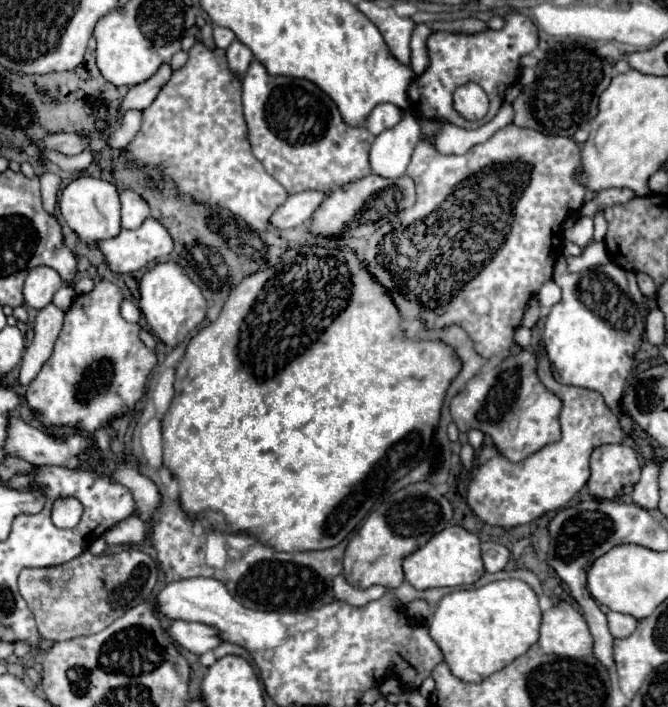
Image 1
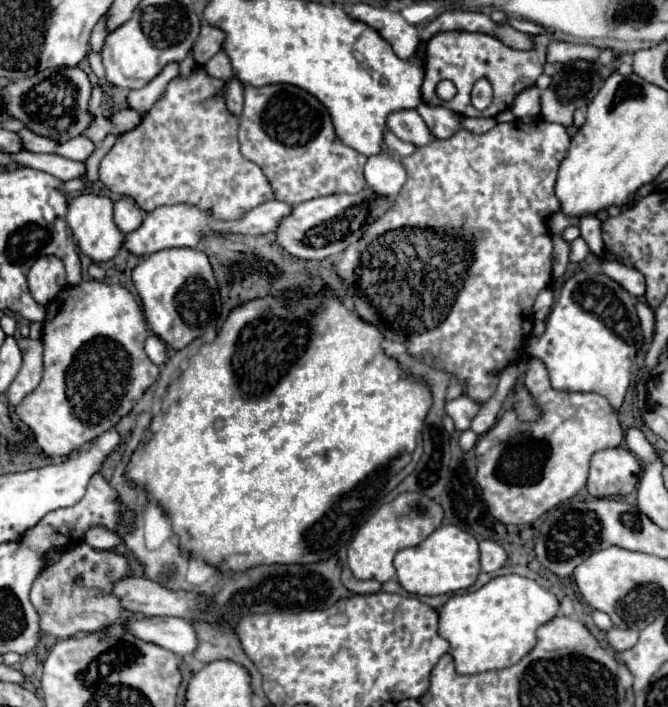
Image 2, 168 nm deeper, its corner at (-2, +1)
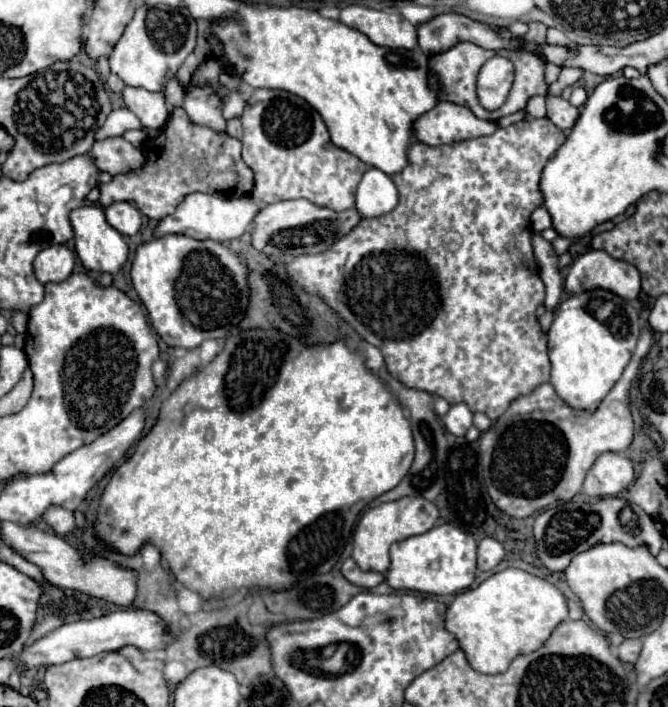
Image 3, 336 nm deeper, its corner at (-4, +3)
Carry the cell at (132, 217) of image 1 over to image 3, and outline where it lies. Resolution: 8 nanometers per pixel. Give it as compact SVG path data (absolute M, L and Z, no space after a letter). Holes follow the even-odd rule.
M120 201L120 203L112 203L106 211L106 219L108 223L118 229L122 235L134 235L140 231L142 225L142 213L138 211L138 207L134 207L128 201Z

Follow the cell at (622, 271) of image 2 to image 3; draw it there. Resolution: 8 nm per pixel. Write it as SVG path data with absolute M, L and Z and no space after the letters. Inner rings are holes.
M590 249L570 265L564 289L578 293L594 287L608 289L622 299L638 299L640 275L632 263L612 259L606 251Z

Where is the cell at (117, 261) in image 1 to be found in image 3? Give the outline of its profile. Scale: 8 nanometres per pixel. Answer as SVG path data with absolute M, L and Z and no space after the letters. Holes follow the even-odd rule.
M190 193L174 213L170 213L166 219L160 219L154 237L162 235L186 235L192 239L214 239L214 241L228 241L228 239L238 239L242 233L250 231L254 223L254 215L258 215L260 203L252 197L236 197L236 199L226 199L226 197L214 197L206 193Z

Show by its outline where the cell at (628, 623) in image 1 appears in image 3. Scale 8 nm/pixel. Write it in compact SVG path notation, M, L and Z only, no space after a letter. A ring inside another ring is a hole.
M626 639L622 641L622 645L618 645L618 657L624 661L624 663L634 663L638 659L638 653L642 649L642 641L640 639Z

